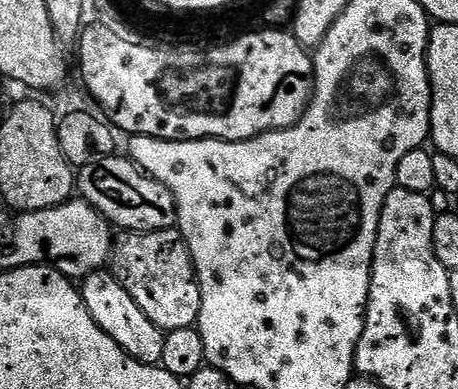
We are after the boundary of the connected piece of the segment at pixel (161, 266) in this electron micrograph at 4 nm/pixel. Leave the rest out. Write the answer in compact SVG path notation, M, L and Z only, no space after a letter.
M179 229L155 230L149 234L128 232L123 237L121 242L119 239L115 243L114 253L110 259L110 270L126 288L126 292L134 296L138 308L142 308L142 312L146 312L146 316L150 316L150 320L154 320L154 324L158 324L162 331L195 327L200 321L200 285L196 279L196 269L188 246Z

